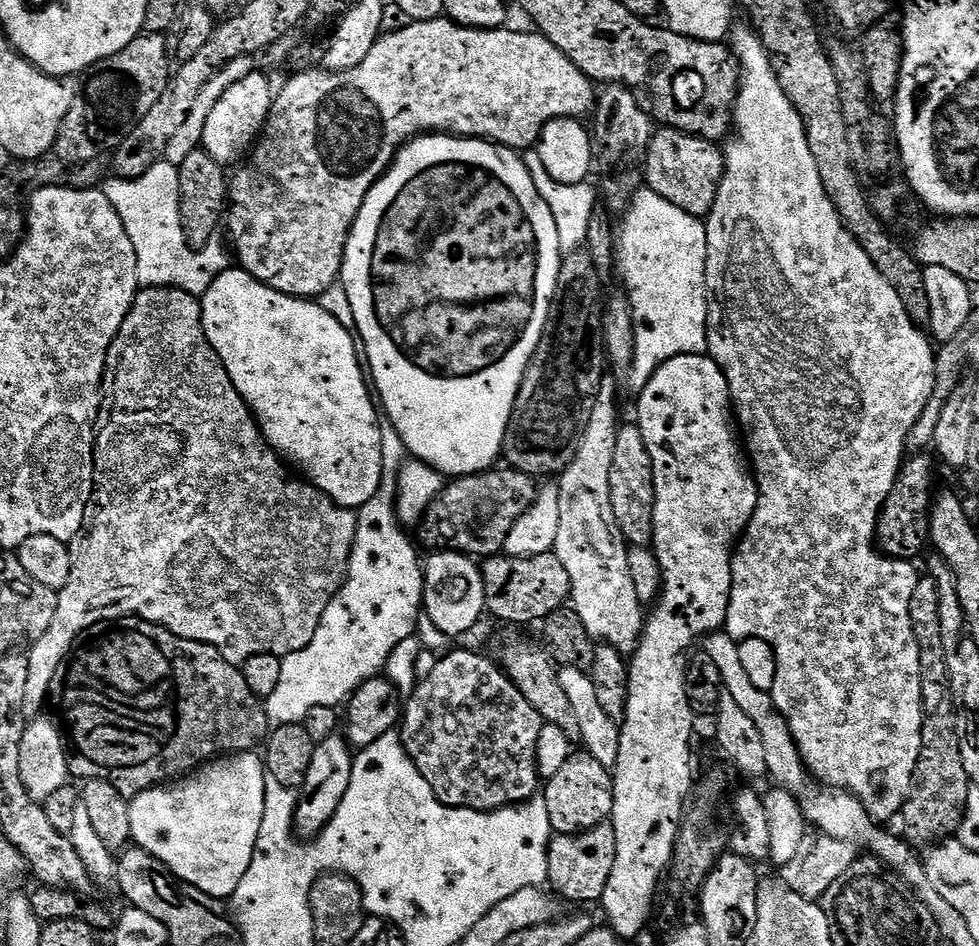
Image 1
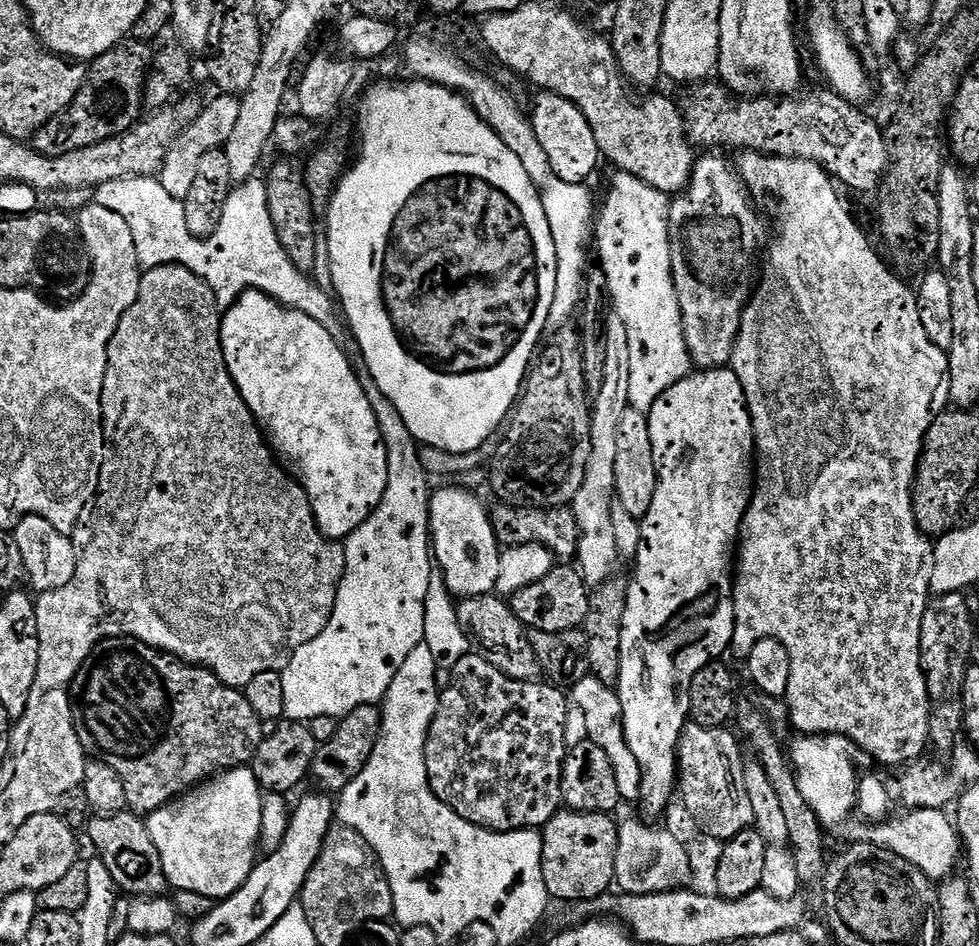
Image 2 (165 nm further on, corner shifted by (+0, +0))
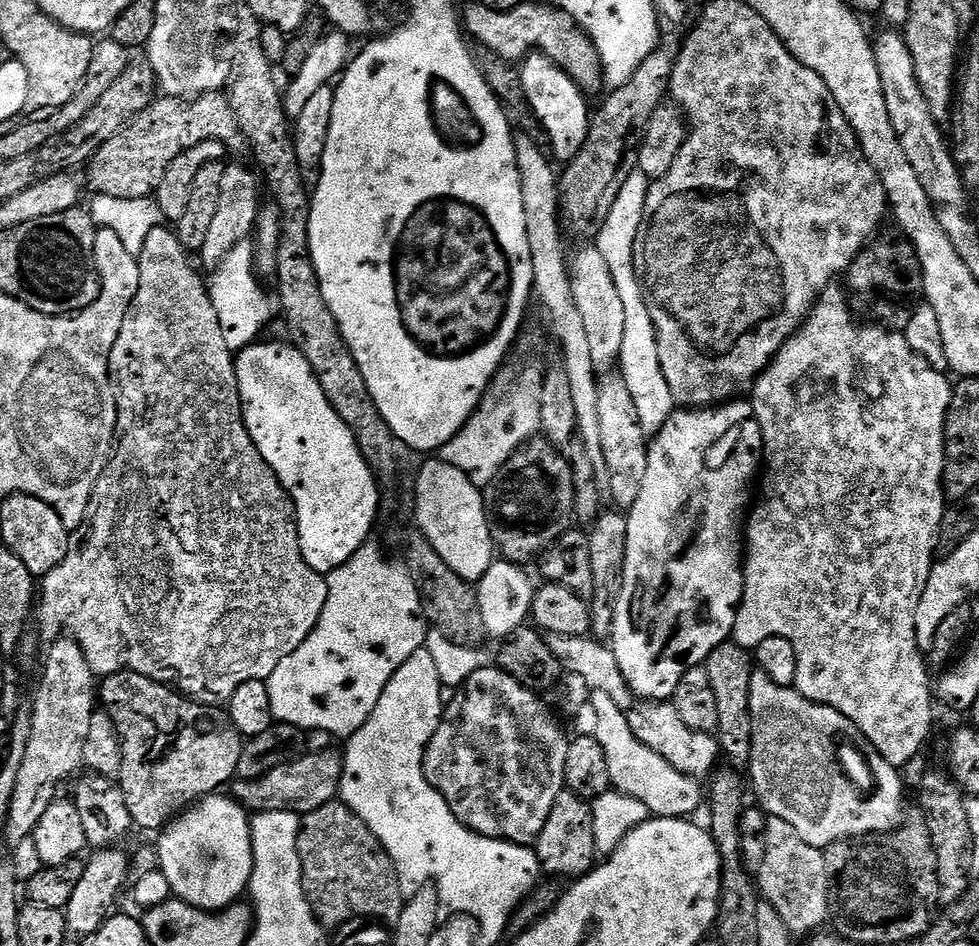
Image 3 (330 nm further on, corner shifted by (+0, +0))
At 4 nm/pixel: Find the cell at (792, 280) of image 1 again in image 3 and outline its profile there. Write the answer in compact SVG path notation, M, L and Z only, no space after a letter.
M829 286L821 292L819 300L813 304L812 310L809 312L808 319L805 320L804 325L780 347L778 354L768 363L768 367L757 376L756 383L750 389L750 403L754 414L758 418L758 426L762 430L762 438L764 439L764 458L762 461L764 497L761 500L759 497L755 501L754 507L751 509L750 515L746 520L746 555L742 561L744 565L744 593L740 599L740 608L736 611L736 621L732 627L731 639L744 648L754 650L762 642L766 642L766 638L774 638L775 636L786 638L786 642L790 642L790 646L794 646L794 654L798 658L798 674L796 675L796 683L794 685L796 691L801 692L807 700L813 700L816 704L825 704L828 708L838 710L838 714L842 714L850 722L854 722L854 726L858 726L858 730L862 730L862 734L866 734L866 738L870 738L870 742L874 742L878 754L882 754L882 758L886 762L890 762L895 768L903 769L905 767L904 764L910 763L923 750L924 743L927 742L928 735L932 732L934 684L933 681L932 684L928 681L930 668L926 663L925 653L921 652L918 646L918 638L916 637L916 611L918 610L918 602L922 602L922 590L926 590L926 582L930 578L930 570L934 563L934 557L937 555L937 553L935 554L936 539L939 538L940 527L944 524L944 496L946 497L946 489L944 487L944 446L946 443L944 427L946 426L948 411L950 410L954 384L953 381L950 382L944 377L945 373L941 369L930 366L930 362L926 362L926 358L922 358L922 354L918 354L913 350L910 342L906 342L903 331L886 328L875 322L863 322L864 324L859 324L855 320L857 317L850 307L850 300L846 295L845 289L843 287L840 287L841 289L836 287Z

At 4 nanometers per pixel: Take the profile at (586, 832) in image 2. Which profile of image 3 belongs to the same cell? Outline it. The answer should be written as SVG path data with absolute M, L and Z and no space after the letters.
M560 792L558 802L554 802L554 810L550 810L550 818L546 818L546 826L542 826L542 834L536 839L534 851L541 869L549 877L579 878L591 872L598 860L591 803L573 792Z

